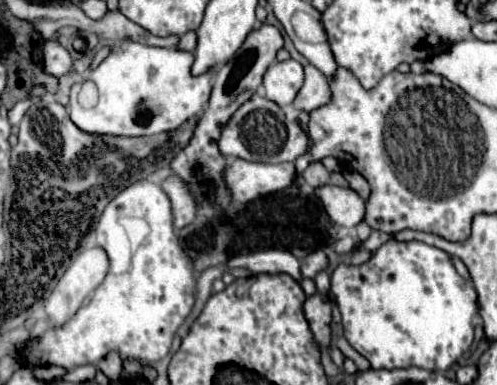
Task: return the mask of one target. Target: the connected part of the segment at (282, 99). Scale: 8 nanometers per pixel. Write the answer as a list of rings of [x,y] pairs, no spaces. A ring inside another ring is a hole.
[[[286,60],[286,62],[274,62],[270,64],[268,72],[264,74],[264,90],[266,98],[276,102],[280,108],[292,104],[296,98],[300,86],[304,80],[304,70],[302,64],[296,60]]]

